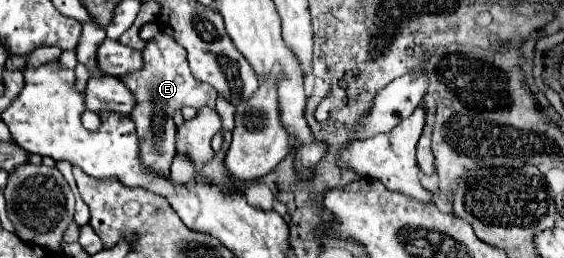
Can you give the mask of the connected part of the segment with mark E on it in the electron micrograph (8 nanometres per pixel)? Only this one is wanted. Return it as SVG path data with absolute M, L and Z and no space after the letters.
M162 31L154 39L146 41L146 45L142 49L142 59L144 59L144 67L122 75L120 81L130 89L130 93L136 99L134 109L128 117L136 125L136 133L138 133L138 141L140 141L140 159L150 173L154 173L158 177L168 177L170 165L176 155L174 113L186 105L194 107L194 109L200 109L200 107L214 109L218 93L212 85L206 85L206 83L200 83L194 79L190 65L188 65L186 49L180 47L170 35L166 35Z

